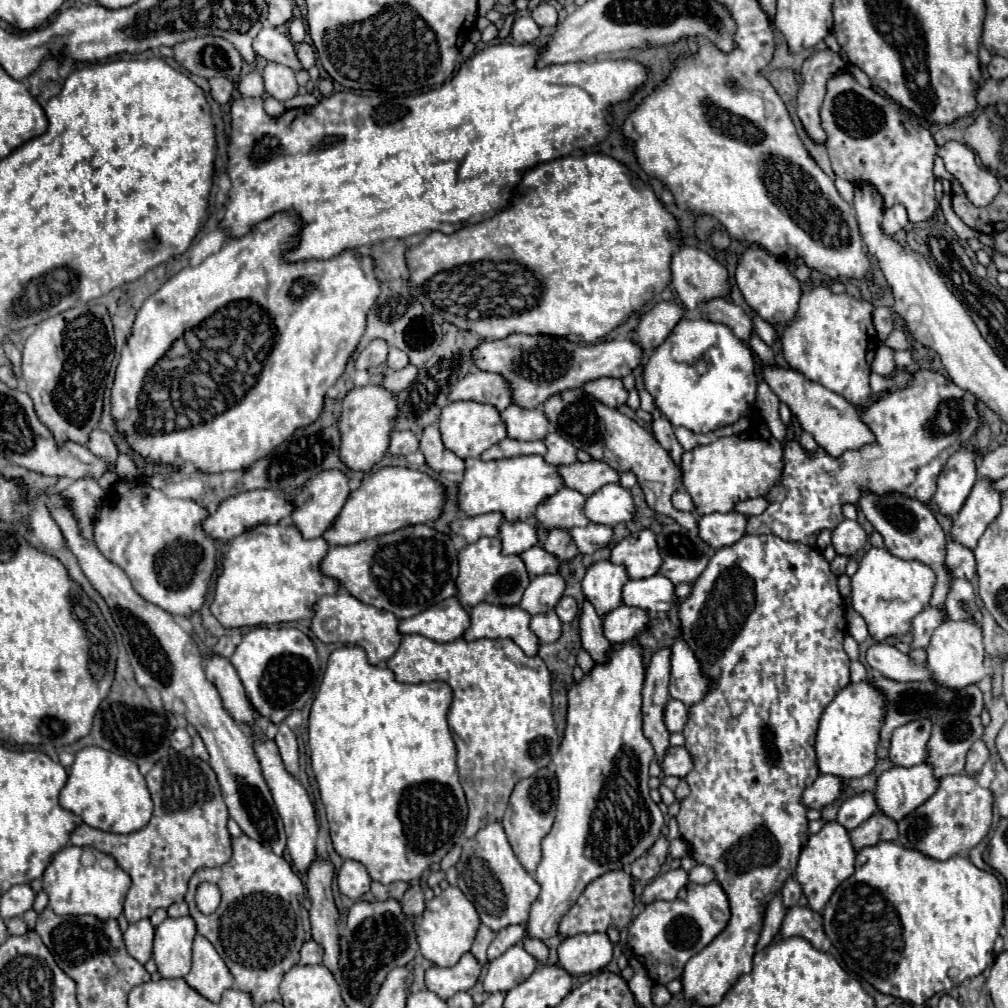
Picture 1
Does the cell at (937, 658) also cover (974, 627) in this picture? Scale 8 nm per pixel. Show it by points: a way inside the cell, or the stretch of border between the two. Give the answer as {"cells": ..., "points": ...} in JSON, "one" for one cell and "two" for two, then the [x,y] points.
{"cells":"one","points":[[954,641]]}

